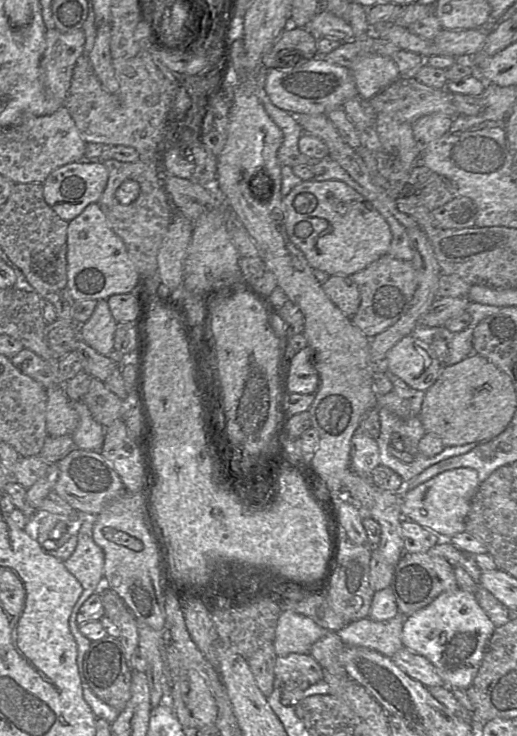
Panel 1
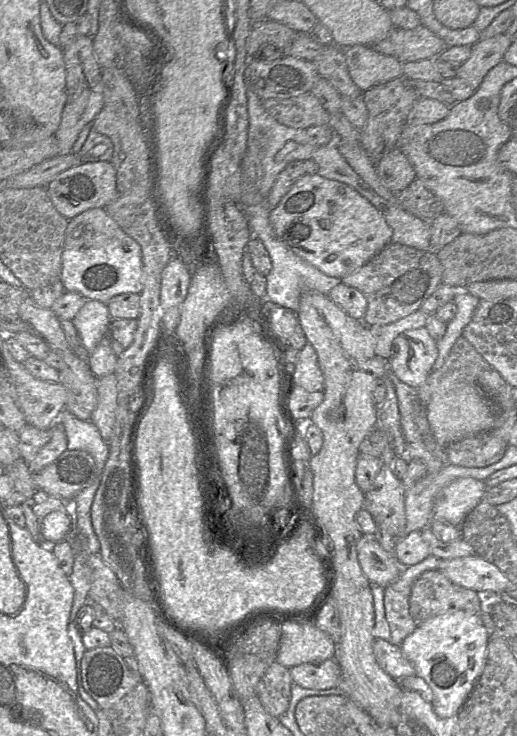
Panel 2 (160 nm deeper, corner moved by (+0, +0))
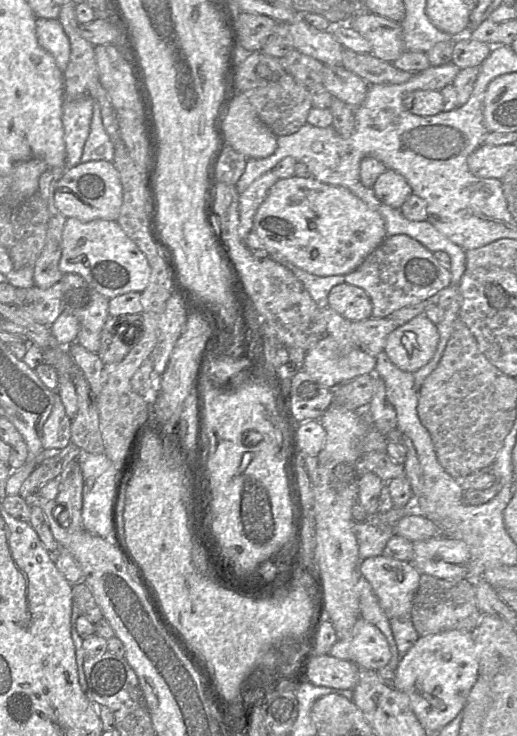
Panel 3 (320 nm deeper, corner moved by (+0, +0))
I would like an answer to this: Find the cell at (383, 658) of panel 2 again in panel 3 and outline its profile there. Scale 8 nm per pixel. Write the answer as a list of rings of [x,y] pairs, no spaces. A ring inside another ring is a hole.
[[[361,617],[354,624],[349,638],[338,639],[327,654],[348,660],[360,669],[373,671],[387,666],[392,655],[384,635]]]

